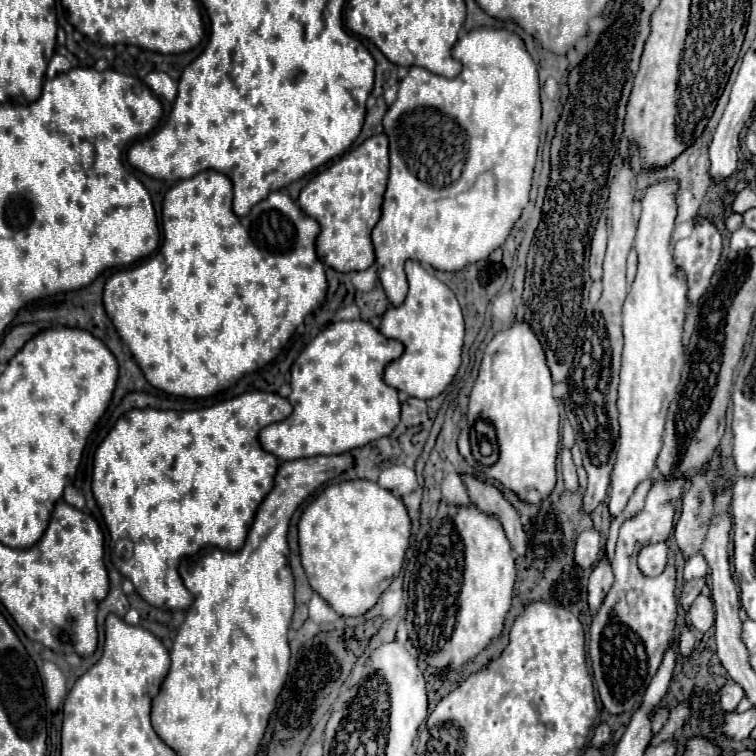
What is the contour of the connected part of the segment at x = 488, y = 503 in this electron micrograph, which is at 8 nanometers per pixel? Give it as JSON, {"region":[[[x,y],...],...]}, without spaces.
{"region":[[[460,474],[460,478],[466,484],[472,502],[482,512],[498,514],[498,518],[500,518],[500,522],[504,526],[506,538],[512,544],[512,550],[518,556],[522,556],[526,552],[526,536],[524,536],[524,530],[522,530],[522,524],[520,524],[520,516],[514,510],[514,506],[510,504],[510,500],[506,500],[504,494],[496,486],[492,486],[488,482],[482,482],[482,480],[478,480],[478,478],[470,476],[470,474]]]}

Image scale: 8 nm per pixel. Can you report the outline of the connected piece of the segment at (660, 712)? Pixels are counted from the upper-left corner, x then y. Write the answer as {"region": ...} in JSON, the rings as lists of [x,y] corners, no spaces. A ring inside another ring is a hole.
{"region":[[[660,706],[654,714],[652,714],[652,733],[657,734],[666,722],[668,722],[668,714],[670,714],[670,710],[668,708],[664,708],[664,706]]]}

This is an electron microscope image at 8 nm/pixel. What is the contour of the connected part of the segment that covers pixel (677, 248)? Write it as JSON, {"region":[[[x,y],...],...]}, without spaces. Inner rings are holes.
{"region":[[[698,222],[692,234],[674,244],[674,258],[680,274],[688,278],[688,300],[698,302],[706,292],[720,260],[722,238],[712,222]]]}

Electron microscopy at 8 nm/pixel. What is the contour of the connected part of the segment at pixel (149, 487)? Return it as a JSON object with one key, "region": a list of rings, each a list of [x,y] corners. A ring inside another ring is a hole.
{"region":[[[246,392],[246,394],[240,394],[240,396],[230,398],[226,402],[214,404],[210,408],[202,408],[202,410],[190,410],[190,412],[176,414],[174,410],[154,410],[154,408],[140,410],[140,408],[134,408],[134,410],[126,412],[124,416],[120,416],[116,420],[114,428],[106,434],[106,438],[96,448],[96,454],[94,454],[94,474],[92,474],[92,492],[94,492],[94,498],[96,498],[96,504],[98,504],[100,512],[104,516],[104,522],[108,526],[112,542],[116,542],[118,538],[130,538],[132,544],[134,544],[132,558],[130,560],[116,560],[116,568],[126,578],[132,580],[136,592],[146,602],[150,602],[156,608],[164,608],[164,610],[186,610],[192,604],[192,596],[190,596],[190,592],[186,590],[186,586],[180,580],[180,574],[178,574],[180,560],[184,556],[196,554],[204,546],[218,546],[222,550],[240,550],[242,548],[242,544],[246,540],[246,534],[248,534],[248,528],[252,526],[256,508],[266,498],[266,494],[272,490],[274,474],[278,470],[278,460],[260,448],[258,432],[262,430],[262,426],[268,426],[272,422],[284,420],[286,416],[290,416],[290,412],[292,412],[290,402],[286,398],[282,398],[282,396],[278,396],[278,394],[272,394],[272,392]]]}

